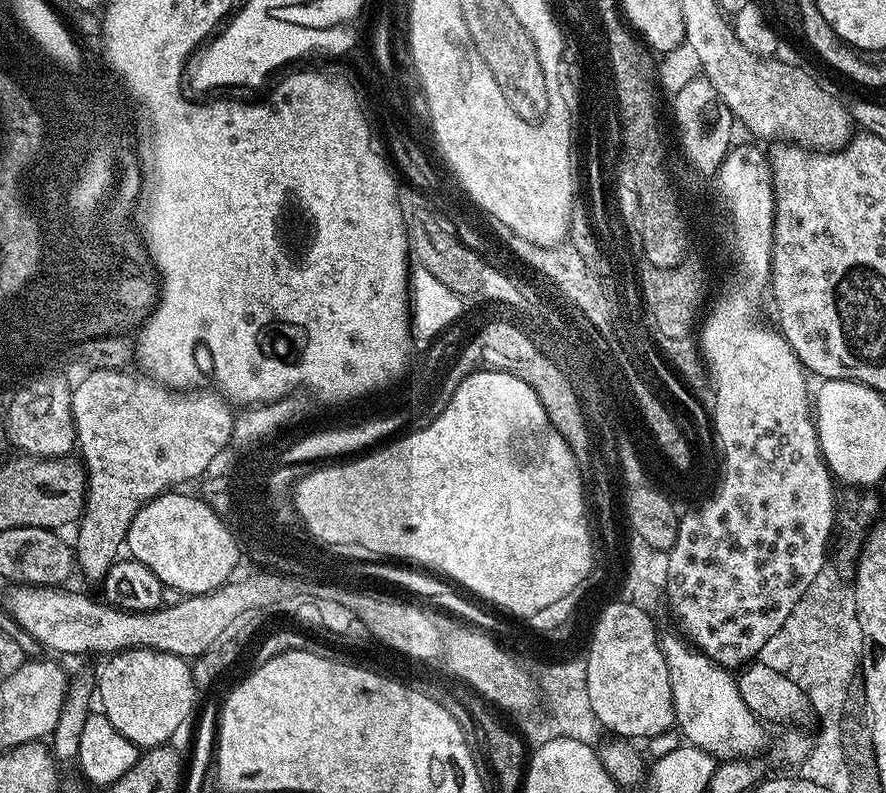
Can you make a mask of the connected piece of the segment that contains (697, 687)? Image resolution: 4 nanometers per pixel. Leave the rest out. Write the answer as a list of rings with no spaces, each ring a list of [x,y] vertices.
[[[676,636],[659,637],[660,649],[666,658],[666,666],[672,683],[672,697],[676,711],[676,724],[686,736],[685,741],[718,758],[734,758],[745,756],[754,749],[762,740],[762,728],[759,717],[755,716],[742,702],[740,691],[736,685],[737,677],[731,676],[727,667],[721,666],[715,660],[701,653],[700,649],[693,646],[687,639],[679,640]]]

